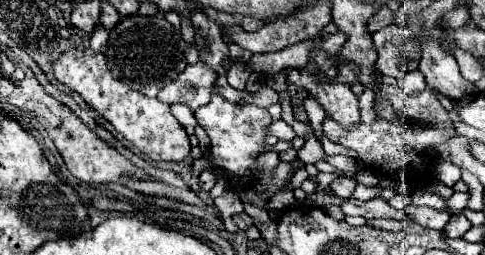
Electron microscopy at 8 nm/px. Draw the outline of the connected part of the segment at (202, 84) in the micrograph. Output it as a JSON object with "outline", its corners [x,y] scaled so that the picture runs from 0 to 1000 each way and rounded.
{"outline":[[[406,243],[398,259],[386,259],[361,322],[340,337],[340,353],[332,353],[328,369],[328,392],[344,408],[373,400],[386,408],[394,431],[406,431],[410,416],[431,400],[443,306],[447,290],[427,251]]]}

